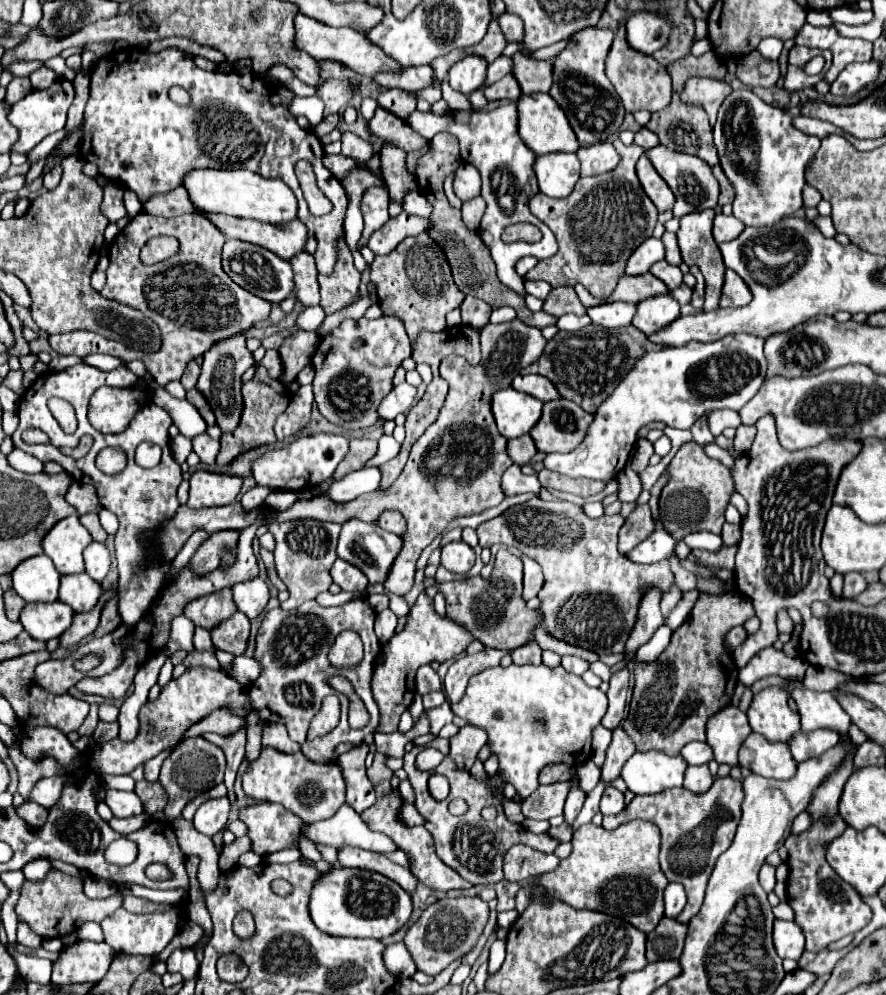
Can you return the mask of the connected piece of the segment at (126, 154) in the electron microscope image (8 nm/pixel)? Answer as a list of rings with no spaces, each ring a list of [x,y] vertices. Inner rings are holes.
[[[128,46],[124,52],[114,52],[106,58],[100,58],[90,70],[90,98],[84,110],[84,126],[82,136],[88,136],[86,142],[80,144],[80,154],[92,162],[92,154],[96,156],[98,172],[104,178],[114,182],[122,182],[126,188],[134,190],[140,202],[148,200],[158,192],[170,192],[180,186],[184,174],[188,170],[198,168],[244,168],[250,172],[262,172],[266,178],[282,178],[298,198],[298,218],[308,228],[308,240],[304,244],[304,252],[312,254],[318,266],[318,272],[332,272],[332,264],[336,264],[336,240],[344,236],[344,216],[348,198],[338,182],[332,178],[332,172],[322,164],[324,148],[312,130],[302,130],[296,124],[296,118],[290,114],[288,106],[270,102],[270,86],[258,78],[254,72],[238,74],[238,72],[206,72],[194,64],[190,56],[186,56],[180,48],[164,48],[156,54],[144,52],[140,46]],[[172,86],[182,86],[190,94],[190,106],[178,106],[168,98],[168,90]],[[298,160],[308,160],[318,176],[318,188],[332,202],[334,208],[323,216],[312,216],[308,212],[306,200],[302,198],[302,190],[298,186],[294,166]]]

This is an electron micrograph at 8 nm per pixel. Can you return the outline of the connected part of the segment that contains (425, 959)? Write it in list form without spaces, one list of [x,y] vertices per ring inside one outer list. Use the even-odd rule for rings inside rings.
[[[458,896],[458,898],[442,898],[428,906],[418,922],[414,922],[406,936],[404,944],[416,964],[416,968],[428,976],[440,974],[450,962],[464,958],[472,946],[476,944],[478,936],[482,934],[488,922],[488,904],[478,896]]]

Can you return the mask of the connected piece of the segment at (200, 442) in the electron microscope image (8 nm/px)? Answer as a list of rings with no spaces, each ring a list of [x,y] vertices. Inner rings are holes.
[[[204,432],[200,436],[194,436],[192,444],[194,444],[194,452],[200,456],[202,462],[206,462],[206,464],[214,464],[216,462],[216,456],[218,456],[218,450],[220,450],[220,442],[218,440],[212,440]]]

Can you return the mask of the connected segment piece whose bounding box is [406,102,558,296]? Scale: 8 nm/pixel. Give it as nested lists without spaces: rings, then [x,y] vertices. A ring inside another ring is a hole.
[[[510,102],[506,106],[494,108],[494,110],[480,110],[480,112],[468,112],[468,110],[454,110],[444,116],[434,114],[434,112],[418,112],[414,110],[408,118],[406,124],[416,130],[420,136],[430,141],[438,132],[450,132],[452,136],[458,138],[460,142],[460,156],[464,162],[474,164],[480,174],[482,174],[482,196],[486,200],[486,212],[480,224],[480,238],[484,244],[490,248],[492,258],[498,266],[498,278],[502,284],[508,284],[508,288],[516,288],[522,296],[526,296],[522,288],[522,280],[516,274],[516,262],[524,256],[534,256],[538,260],[552,258],[558,252],[556,238],[552,230],[540,222],[536,216],[530,214],[528,202],[530,198],[538,192],[538,182],[532,172],[532,162],[536,160],[536,154],[526,148],[516,132],[516,102]],[[516,222],[530,222],[542,230],[542,240],[540,242],[514,242],[514,244],[504,244],[500,240],[500,234],[506,226],[516,224]]]

